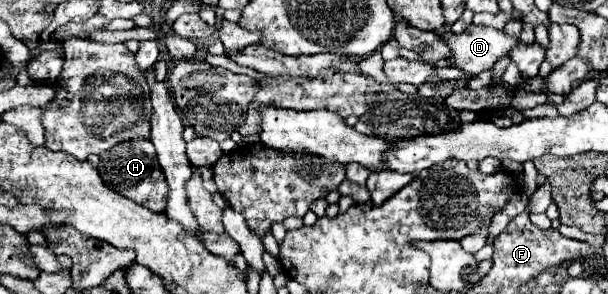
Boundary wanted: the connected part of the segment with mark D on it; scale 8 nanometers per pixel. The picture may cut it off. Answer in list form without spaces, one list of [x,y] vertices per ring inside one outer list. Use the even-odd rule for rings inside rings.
[[[475,24],[461,34],[447,32],[441,35],[441,39],[452,50],[451,62],[469,76],[493,68],[497,60],[509,56],[509,52],[519,44],[517,38],[503,30]]]

